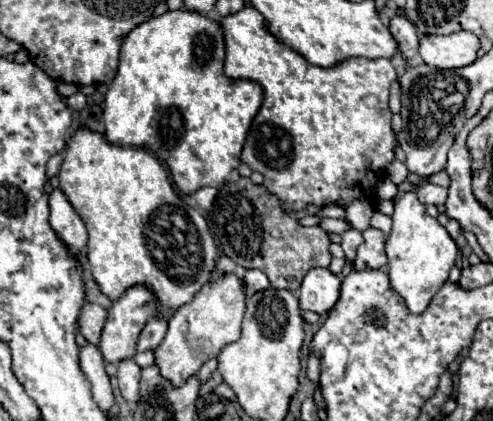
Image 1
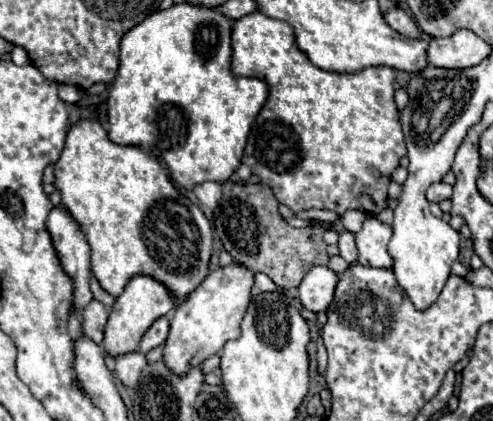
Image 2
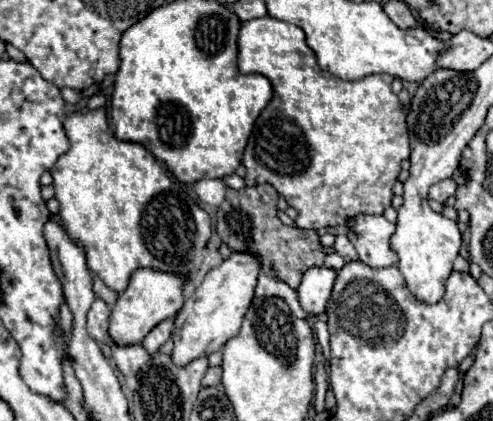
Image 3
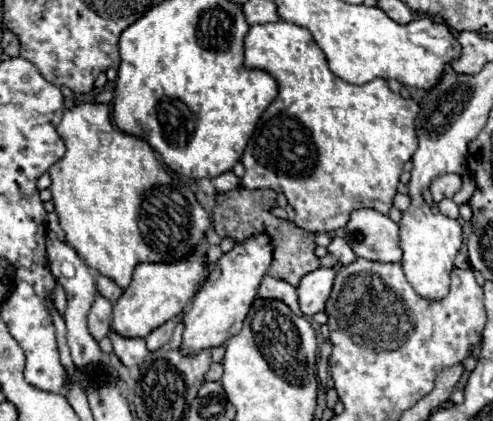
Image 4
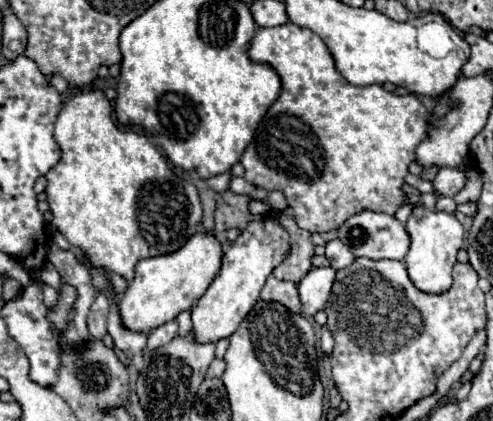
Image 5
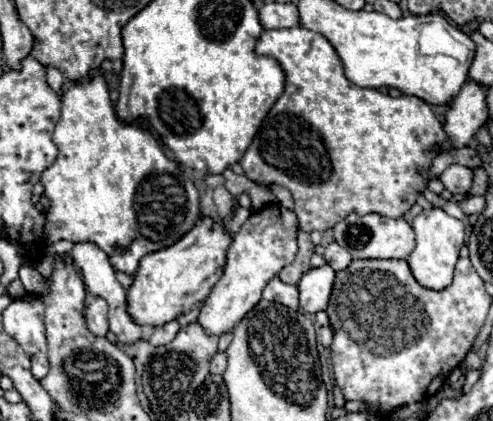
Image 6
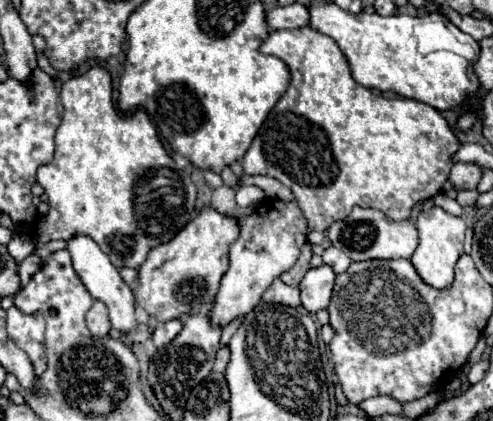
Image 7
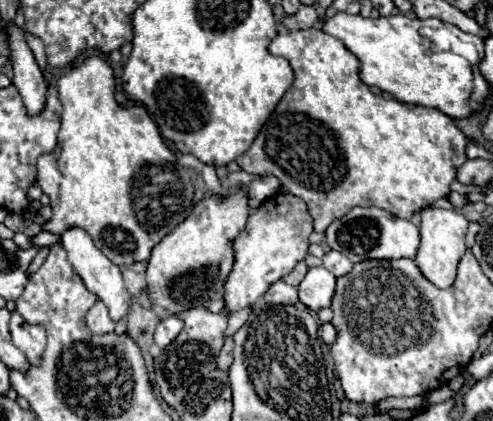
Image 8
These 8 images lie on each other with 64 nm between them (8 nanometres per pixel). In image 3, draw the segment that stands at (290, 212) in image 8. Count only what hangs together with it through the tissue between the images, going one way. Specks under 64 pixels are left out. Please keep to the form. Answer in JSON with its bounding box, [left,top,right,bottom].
[172,252,260,366]

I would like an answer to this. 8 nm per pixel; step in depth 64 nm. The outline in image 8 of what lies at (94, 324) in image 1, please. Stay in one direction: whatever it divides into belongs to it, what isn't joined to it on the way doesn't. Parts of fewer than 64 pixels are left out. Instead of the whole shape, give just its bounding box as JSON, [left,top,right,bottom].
[86,300,116,334]

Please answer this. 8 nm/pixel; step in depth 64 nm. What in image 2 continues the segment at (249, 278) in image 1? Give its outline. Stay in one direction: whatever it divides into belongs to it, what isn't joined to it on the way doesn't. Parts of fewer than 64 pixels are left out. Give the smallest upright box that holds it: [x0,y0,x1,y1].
[252,272,280,294]

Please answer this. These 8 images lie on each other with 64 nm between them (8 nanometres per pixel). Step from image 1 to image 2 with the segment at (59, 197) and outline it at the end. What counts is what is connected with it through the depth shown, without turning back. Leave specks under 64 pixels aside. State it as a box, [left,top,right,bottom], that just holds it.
[48,204,92,308]

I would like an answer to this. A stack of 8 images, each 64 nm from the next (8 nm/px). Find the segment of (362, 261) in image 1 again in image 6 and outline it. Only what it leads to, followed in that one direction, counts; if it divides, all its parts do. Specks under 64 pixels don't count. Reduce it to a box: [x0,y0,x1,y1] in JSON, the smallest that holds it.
[334,214,416,258]

